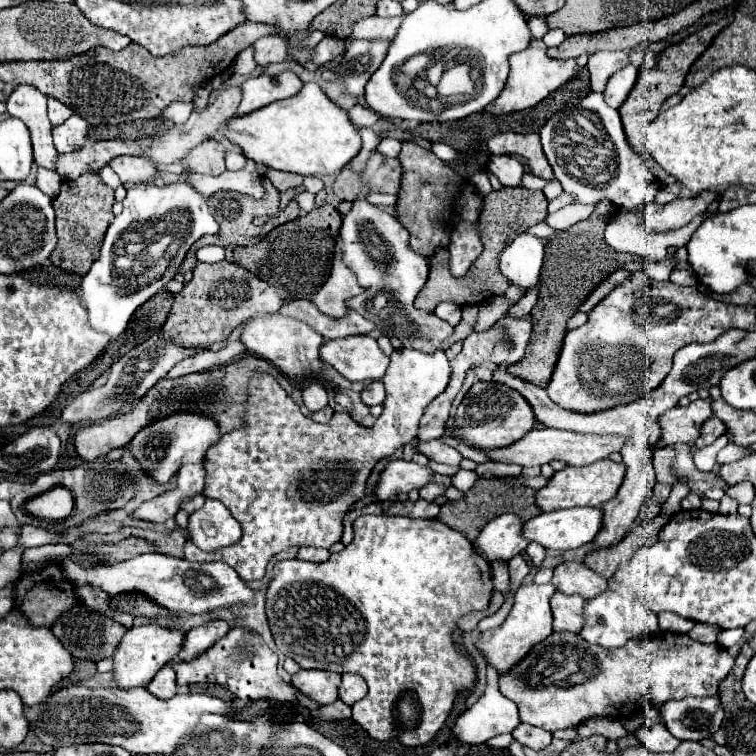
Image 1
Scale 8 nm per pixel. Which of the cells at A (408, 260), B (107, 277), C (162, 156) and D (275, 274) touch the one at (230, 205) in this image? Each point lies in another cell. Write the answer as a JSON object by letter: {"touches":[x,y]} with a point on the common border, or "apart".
{"A":"apart","B":{"touches":[214,220]},"C":"apart","D":{"touches":[268,233]}}

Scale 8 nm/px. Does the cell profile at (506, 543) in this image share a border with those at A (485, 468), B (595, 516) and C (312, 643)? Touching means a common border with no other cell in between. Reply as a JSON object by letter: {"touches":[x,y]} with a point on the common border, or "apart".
{"A":"apart","B":{"touches":[523,534]},"C":{"touches":[479,554]}}

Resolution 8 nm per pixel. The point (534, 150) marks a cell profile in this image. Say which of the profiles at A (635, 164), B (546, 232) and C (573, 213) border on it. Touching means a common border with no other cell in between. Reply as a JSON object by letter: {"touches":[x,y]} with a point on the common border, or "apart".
{"A":{"touches":[545,155]},"B":"apart","C":"apart"}

